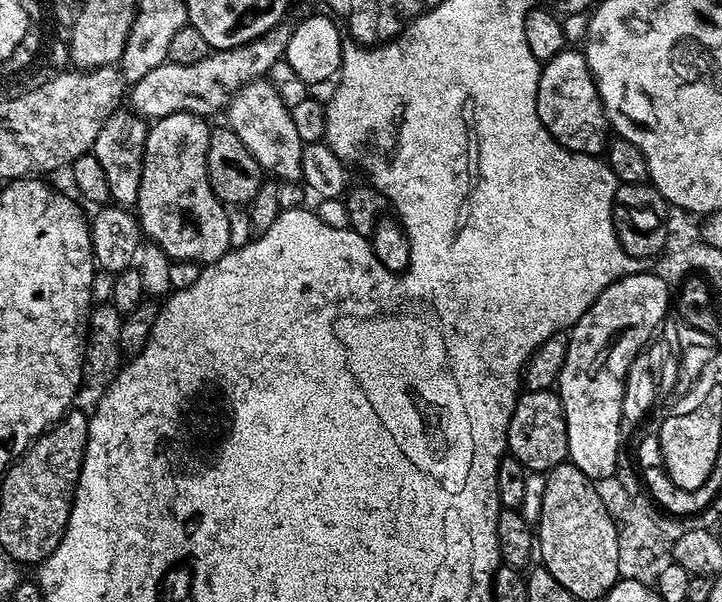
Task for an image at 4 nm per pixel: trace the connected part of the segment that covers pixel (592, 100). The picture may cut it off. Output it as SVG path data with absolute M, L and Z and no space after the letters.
M565 50L543 61L538 78L538 118L545 130L571 152L600 156L610 139L608 116L583 51Z

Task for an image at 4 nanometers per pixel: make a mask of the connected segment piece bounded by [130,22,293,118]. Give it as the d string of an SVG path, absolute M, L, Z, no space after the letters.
M288 22L275 24L270 31L262 34L254 42L237 48L212 50L202 62L193 64L173 64L171 62L150 70L146 78L131 85L131 107L145 118L159 118L193 112L195 116L212 118L215 112L223 113L232 97L252 80L267 77L270 66L286 57L286 46L290 42L293 25Z

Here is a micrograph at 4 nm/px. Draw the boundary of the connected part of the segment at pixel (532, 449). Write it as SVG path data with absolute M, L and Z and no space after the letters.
M521 391L516 397L514 414L508 423L507 451L528 472L548 473L551 468L568 460L568 435L564 407L555 391Z

